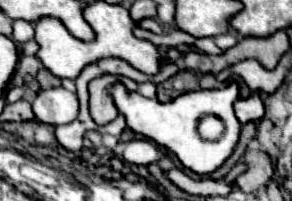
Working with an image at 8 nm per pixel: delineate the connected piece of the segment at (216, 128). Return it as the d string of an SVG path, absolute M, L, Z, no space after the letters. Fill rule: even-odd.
M204 115L198 123L198 133L200 137L204 137L206 141L216 141L222 137L224 133L224 123L220 121L220 117L216 115Z

